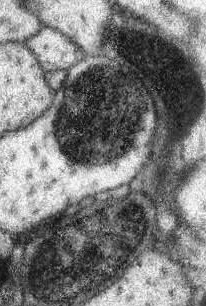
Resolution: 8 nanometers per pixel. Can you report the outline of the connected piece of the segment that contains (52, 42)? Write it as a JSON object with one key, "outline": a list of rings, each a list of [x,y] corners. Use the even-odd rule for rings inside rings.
{"outline":[[[40,27],[24,44],[34,53],[41,69],[65,71],[86,56],[67,36],[48,27]]]}

